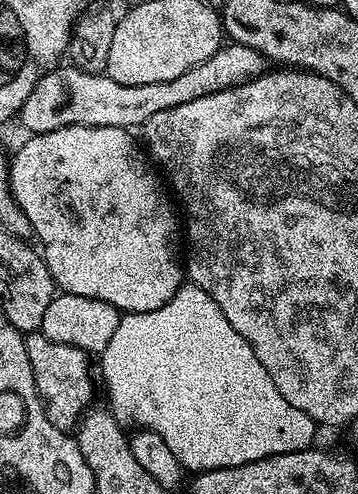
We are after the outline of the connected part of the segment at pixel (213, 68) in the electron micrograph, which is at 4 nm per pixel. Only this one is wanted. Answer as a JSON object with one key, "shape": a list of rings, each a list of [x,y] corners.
{"shape":[[[229,42],[221,51],[211,54],[207,62],[203,62],[198,68],[187,70],[179,78],[171,78],[171,82],[166,84],[123,86],[114,82],[107,74],[87,74],[72,66],[58,66],[39,78],[35,90],[31,90],[29,100],[23,102],[19,121],[21,120],[29,134],[54,132],[68,124],[144,126],[150,116],[163,114],[165,108],[183,106],[183,102],[203,97],[206,92],[218,92],[235,84],[245,84],[254,76],[262,75],[261,64],[263,65],[263,57],[253,52],[251,46]]]}

